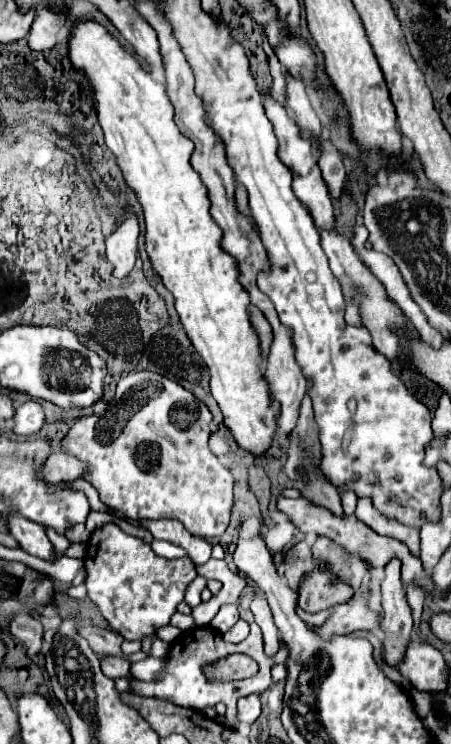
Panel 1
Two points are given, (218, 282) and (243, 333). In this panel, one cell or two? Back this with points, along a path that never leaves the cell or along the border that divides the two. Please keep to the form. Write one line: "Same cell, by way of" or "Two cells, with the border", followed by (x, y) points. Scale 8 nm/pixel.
Same cell, by way of (238, 308)

